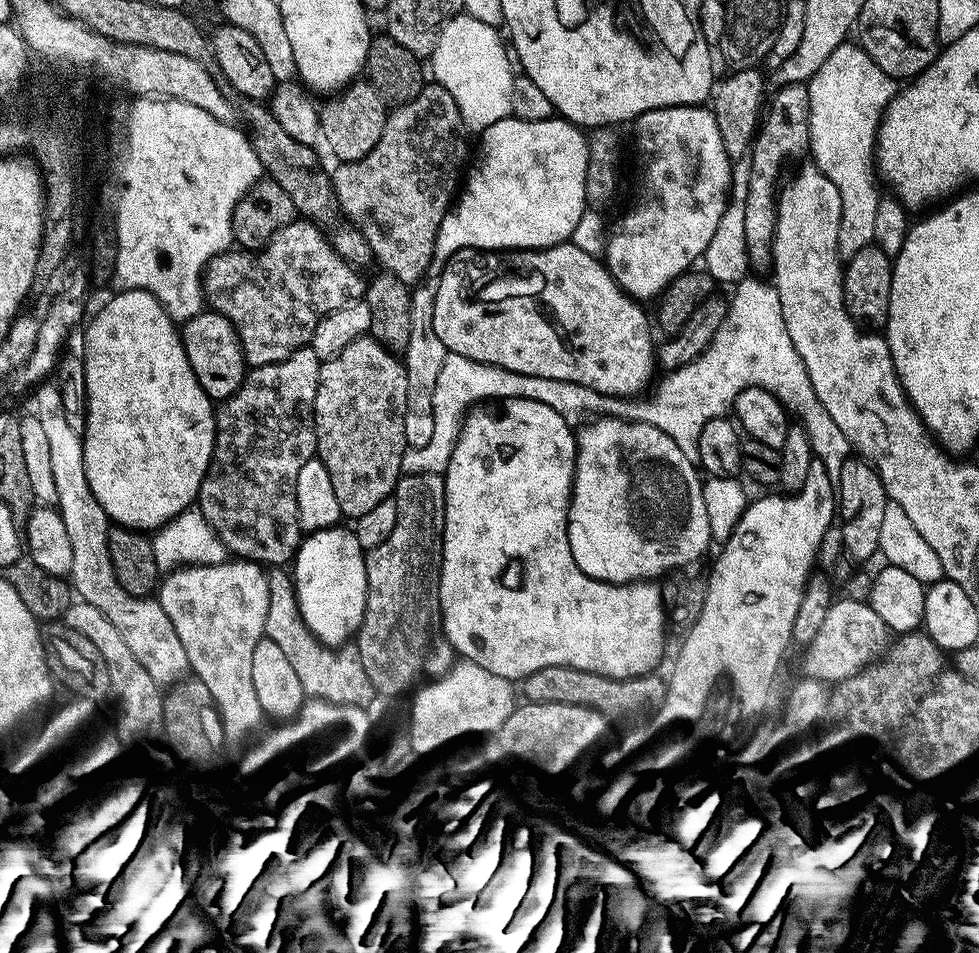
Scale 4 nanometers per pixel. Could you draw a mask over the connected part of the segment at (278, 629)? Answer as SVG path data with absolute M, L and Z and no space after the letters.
M280 566L269 567L267 574L268 604L262 609L262 632L264 628L263 635L286 653L290 666L294 666L294 674L298 674L298 682L302 682L305 697L355 708L368 706L374 699L372 683L366 678L366 670L362 670L362 658L355 643L349 642L335 650L324 647L306 626L298 610L291 575Z

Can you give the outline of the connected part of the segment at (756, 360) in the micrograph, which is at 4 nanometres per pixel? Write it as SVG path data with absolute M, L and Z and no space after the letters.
M746 275L731 289L733 292L732 296L730 295L728 313L708 349L694 362L671 369L661 378L660 385L658 380L651 391L639 398L603 396L598 394L598 390L590 390L574 382L518 374L517 371L506 370L505 367L474 362L460 354L445 353L442 369L438 372L434 386L433 437L425 446L408 448L405 451L401 460L403 473L442 474L449 466L464 418L473 406L512 398L550 406L550 410L558 410L558 414L562 414L562 418L572 426L579 425L587 412L592 418L614 416L617 420L649 424L662 430L662 434L669 436L678 446L678 450L686 454L688 460L696 462L698 434L702 434L702 426L719 416L727 417L733 411L735 399L742 390L760 387L776 396L795 419L796 416L800 419L797 420L799 427L803 428L810 438L813 457L820 460L822 466L826 466L826 474L830 474L834 482L839 481L842 466L850 459L850 445L846 434L842 434L842 430L834 426L834 418L826 414L826 406L818 402L818 394L814 394L814 386L810 386L810 374L806 374L806 366L798 350L794 350L794 342L790 342L775 283L767 279L755 280L753 276Z

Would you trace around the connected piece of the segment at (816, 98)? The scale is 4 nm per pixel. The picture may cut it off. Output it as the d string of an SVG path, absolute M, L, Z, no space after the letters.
M845 42L838 46L830 58L822 63L818 72L810 77L807 81L808 97L810 98L810 106L808 107L808 139L810 141L810 156L816 167L822 170L822 174L826 174L826 178L830 178L830 182L834 182L834 186L838 186L838 194L842 194L842 220L838 222L838 250L840 251L841 261L846 262L854 254L858 254L858 250L869 247L874 241L874 221L878 215L878 206L882 199L880 188L876 185L878 181L878 169L876 166L876 135L880 133L880 119L884 117L884 110L888 107L898 91L898 84L893 77L887 76L881 68L875 64L870 58L870 54L865 48L861 48L859 43Z

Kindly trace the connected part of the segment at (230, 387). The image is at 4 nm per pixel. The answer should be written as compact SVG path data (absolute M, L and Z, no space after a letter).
M205 310L194 318L183 321L182 339L186 358L202 386L213 402L229 400L242 386L246 375L246 361L240 339L229 320L220 312Z

